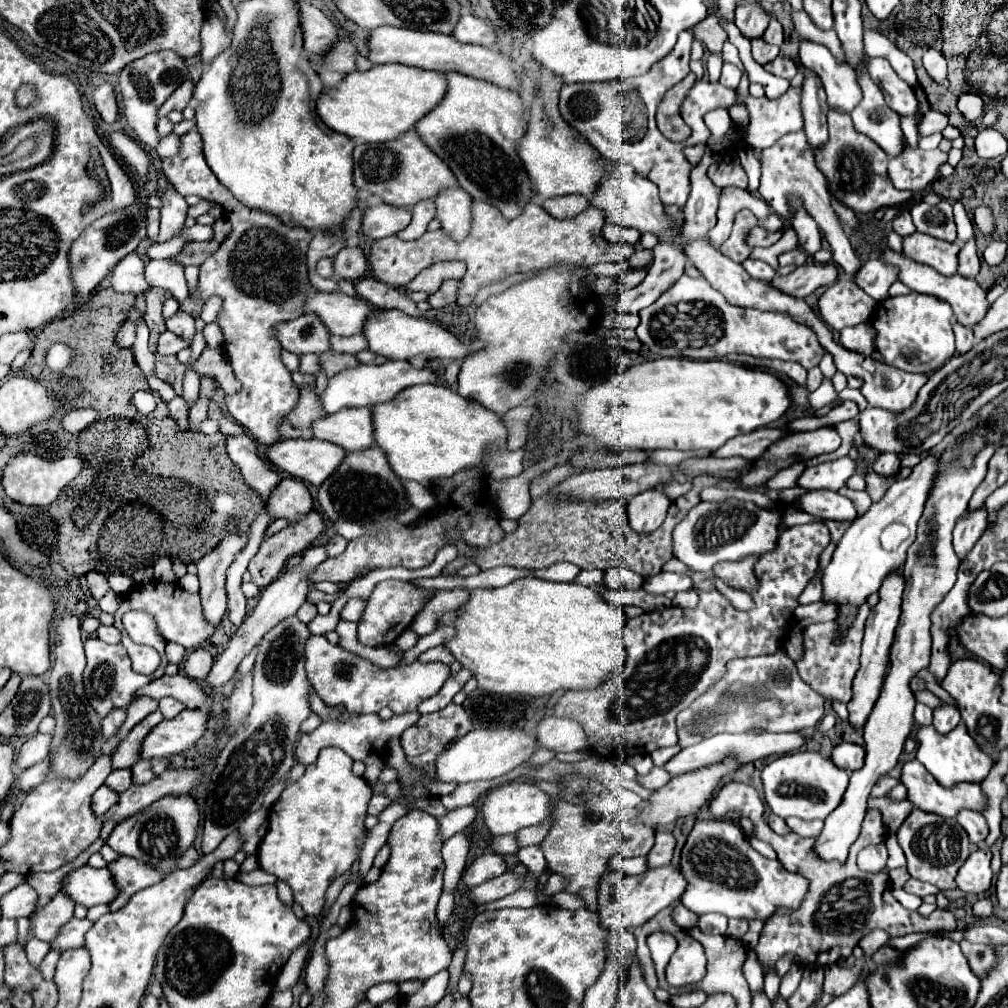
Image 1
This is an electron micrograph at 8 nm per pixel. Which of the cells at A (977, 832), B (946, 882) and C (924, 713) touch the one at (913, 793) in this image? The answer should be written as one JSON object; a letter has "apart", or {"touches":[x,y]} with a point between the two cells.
{"A":{"touches":[968,809]},"B":{"touches":[933,813]},"C":"apart"}

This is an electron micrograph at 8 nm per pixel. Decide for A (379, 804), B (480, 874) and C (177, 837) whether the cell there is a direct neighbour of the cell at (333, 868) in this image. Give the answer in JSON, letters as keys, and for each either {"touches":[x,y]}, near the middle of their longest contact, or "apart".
{"A":{"touches":[368,804]},"B":"apart","C":"apart"}

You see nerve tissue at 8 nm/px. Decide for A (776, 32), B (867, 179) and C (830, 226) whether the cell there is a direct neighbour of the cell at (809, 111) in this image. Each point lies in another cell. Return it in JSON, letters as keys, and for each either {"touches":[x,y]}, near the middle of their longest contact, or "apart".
{"A":"apart","B":{"touches":[827,130]},"C":{"touches":[808,140]}}

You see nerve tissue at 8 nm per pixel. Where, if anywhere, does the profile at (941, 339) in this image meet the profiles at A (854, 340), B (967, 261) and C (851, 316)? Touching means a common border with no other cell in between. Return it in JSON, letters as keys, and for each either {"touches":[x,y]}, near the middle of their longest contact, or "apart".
{"A":{"touches":[875,333]},"B":"apart","C":{"touches":[875,311]}}

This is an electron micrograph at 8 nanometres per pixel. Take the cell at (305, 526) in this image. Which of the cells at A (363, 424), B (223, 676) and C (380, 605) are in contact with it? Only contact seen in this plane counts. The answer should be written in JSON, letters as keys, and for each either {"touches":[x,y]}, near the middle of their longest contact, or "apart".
{"A":"apart","B":{"touches":[275,579]},"C":"apart"}

